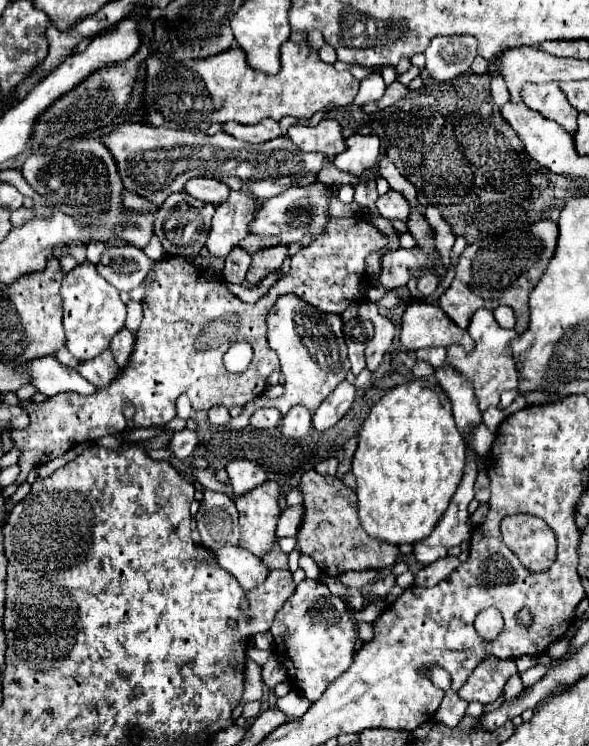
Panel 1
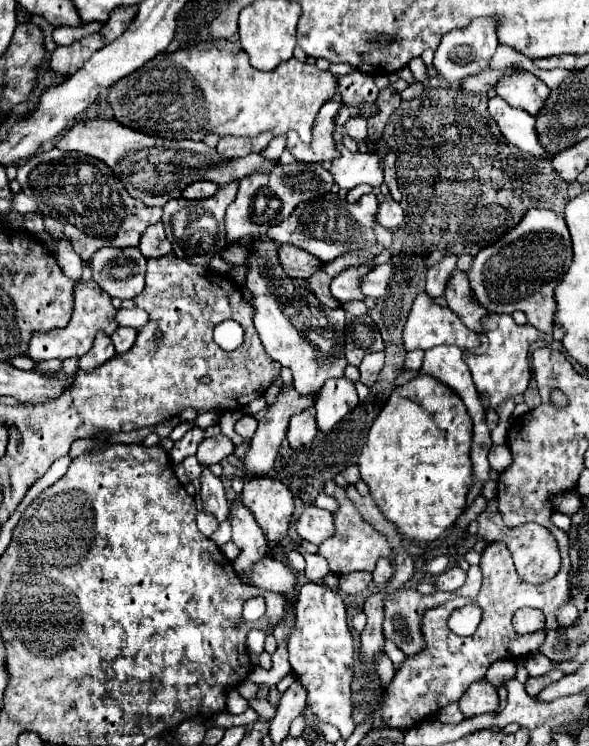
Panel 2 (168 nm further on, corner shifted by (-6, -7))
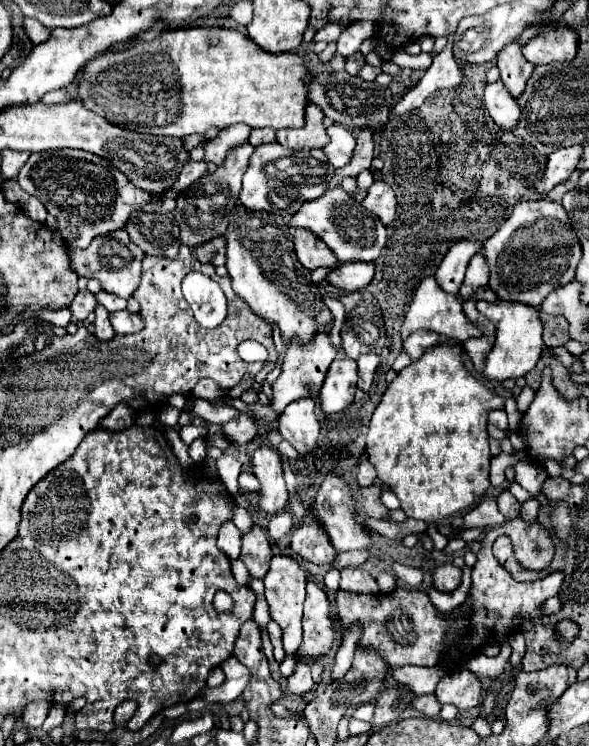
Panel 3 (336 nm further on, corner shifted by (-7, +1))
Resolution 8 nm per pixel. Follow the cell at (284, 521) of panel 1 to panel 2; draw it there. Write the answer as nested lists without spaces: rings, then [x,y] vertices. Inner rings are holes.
[[[308,507],[304,509],[304,513],[296,519],[296,533],[300,539],[320,545],[324,539],[328,539],[332,535],[332,513],[324,511],[324,509],[316,509],[316,507]]]

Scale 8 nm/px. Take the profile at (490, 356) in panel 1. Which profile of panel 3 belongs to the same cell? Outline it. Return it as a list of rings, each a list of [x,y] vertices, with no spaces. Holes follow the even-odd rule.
[[[501,299],[495,303],[477,301],[477,309],[497,327],[495,347],[491,349],[485,361],[485,377],[505,381],[505,379],[523,377],[527,371],[531,371],[543,351],[543,339],[541,339],[543,323],[539,319],[539,311],[535,307],[517,301],[501,301]]]

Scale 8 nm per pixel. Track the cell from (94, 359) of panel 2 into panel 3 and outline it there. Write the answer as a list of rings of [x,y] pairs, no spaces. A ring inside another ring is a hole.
[[[97,303],[97,309],[95,309],[95,323],[93,323],[93,327],[95,327],[93,329],[95,337],[101,339],[101,341],[109,341],[115,335],[113,327],[109,323],[109,311],[103,305],[99,305],[99,303]]]

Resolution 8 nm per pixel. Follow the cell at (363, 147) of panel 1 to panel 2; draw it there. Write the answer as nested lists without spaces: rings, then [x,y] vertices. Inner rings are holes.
[[[338,143],[338,149],[340,149],[342,157],[330,163],[330,173],[342,189],[350,191],[362,183],[366,183],[370,187],[382,185],[382,165],[380,165],[380,157],[376,151],[352,153],[342,143]]]

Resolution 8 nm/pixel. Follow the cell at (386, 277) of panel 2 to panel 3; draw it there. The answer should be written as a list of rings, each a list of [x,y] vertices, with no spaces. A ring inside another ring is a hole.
[[[343,263],[327,273],[327,283],[343,289],[343,291],[359,291],[369,285],[373,279],[375,265],[365,265],[365,263]]]

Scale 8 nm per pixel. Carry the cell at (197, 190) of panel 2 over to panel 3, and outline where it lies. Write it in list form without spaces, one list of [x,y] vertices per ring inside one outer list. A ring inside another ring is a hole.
[[[189,159],[189,161],[183,165],[181,173],[179,173],[177,187],[179,187],[181,191],[185,191],[187,187],[191,187],[191,183],[195,183],[195,181],[205,173],[205,169],[207,169],[205,161],[191,161],[191,159]]]

